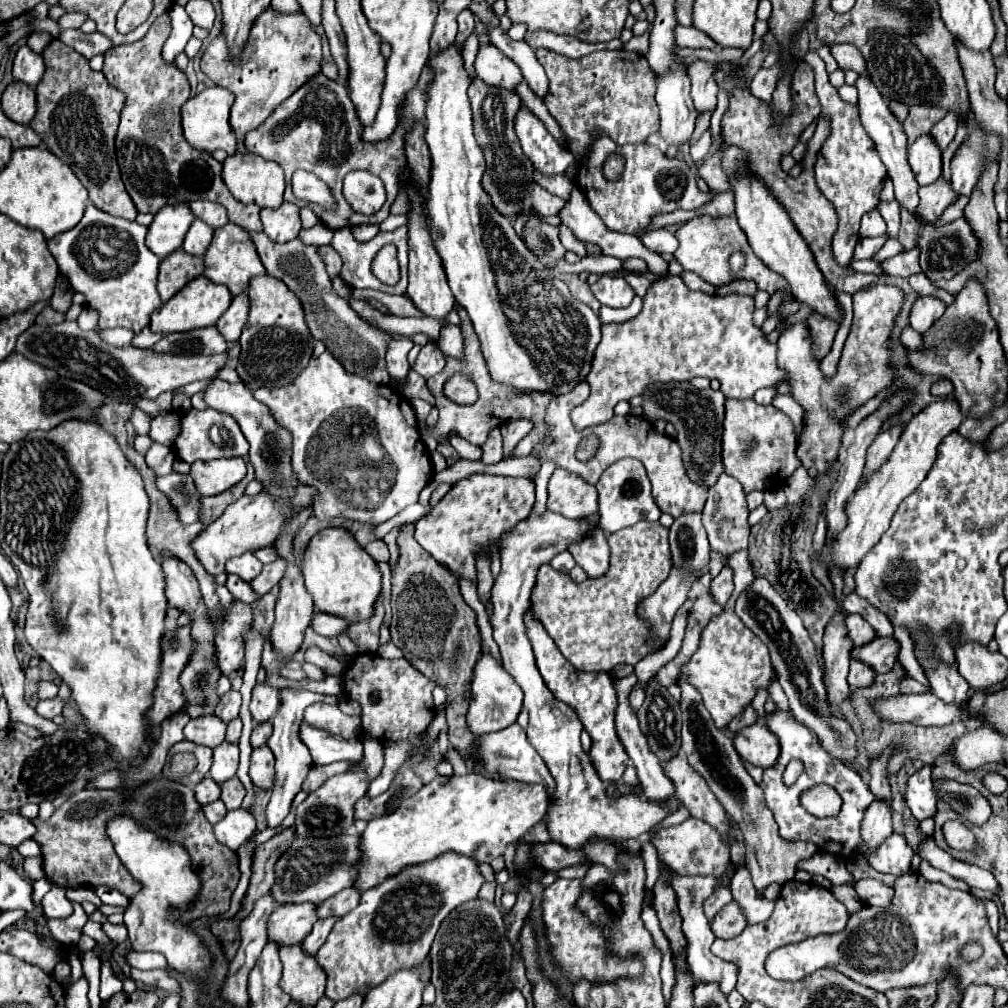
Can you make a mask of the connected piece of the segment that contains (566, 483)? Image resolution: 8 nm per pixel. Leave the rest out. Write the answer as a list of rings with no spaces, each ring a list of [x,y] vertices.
[[[556,468],[548,482],[548,510],[574,520],[596,516],[598,492],[578,474]]]

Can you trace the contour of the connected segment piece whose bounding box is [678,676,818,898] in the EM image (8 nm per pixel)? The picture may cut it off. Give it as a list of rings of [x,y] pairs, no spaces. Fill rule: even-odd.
[[[680,676],[678,686],[682,688],[682,752],[686,754],[690,766],[700,772],[714,796],[720,800],[728,816],[732,816],[744,834],[746,840],[746,868],[752,874],[756,896],[764,898],[762,892],[772,882],[786,882],[792,880],[796,874],[796,864],[804,858],[810,858],[818,848],[810,842],[798,842],[798,844],[786,844],[778,836],[778,828],[774,828],[774,818],[770,816],[768,808],[762,808],[762,792],[758,792],[758,784],[752,780],[750,774],[746,774],[740,754],[734,748],[732,736],[726,734],[726,730],[718,730],[714,726],[712,716],[706,712],[702,704],[702,696],[698,696],[698,690],[690,684],[686,684],[686,676]]]

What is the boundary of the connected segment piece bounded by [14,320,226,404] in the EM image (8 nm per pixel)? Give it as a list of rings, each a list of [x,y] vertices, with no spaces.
[[[66,320],[54,326],[38,326],[32,324],[26,332],[22,332],[16,340],[16,352],[34,360],[46,368],[56,370],[64,378],[72,378],[88,384],[90,388],[102,392],[110,400],[138,404],[142,398],[156,398],[162,392],[178,390],[194,380],[206,380],[216,376],[222,368],[222,360],[226,354],[214,356],[176,356],[170,352],[154,352],[142,350],[136,346],[110,346],[106,344],[96,330],[80,330],[78,324]]]

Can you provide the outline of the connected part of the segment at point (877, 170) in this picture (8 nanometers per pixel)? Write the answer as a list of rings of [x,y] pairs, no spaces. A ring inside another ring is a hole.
[[[808,52],[806,62],[814,68],[816,94],[822,104],[822,116],[830,116],[832,120],[832,132],[816,156],[814,178],[816,178],[818,190],[836,206],[840,222],[838,222],[838,232],[834,234],[832,246],[834,246],[834,258],[846,266],[850,264],[854,246],[858,242],[858,228],[860,228],[862,214],[878,206],[878,196],[886,180],[886,166],[882,164],[872,138],[866,134],[866,130],[860,124],[858,106],[854,104],[850,106],[848,102],[844,102],[838,96],[838,90],[828,82],[824,60],[816,52]]]

